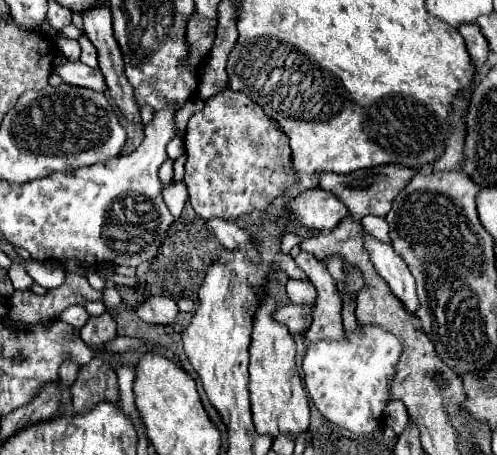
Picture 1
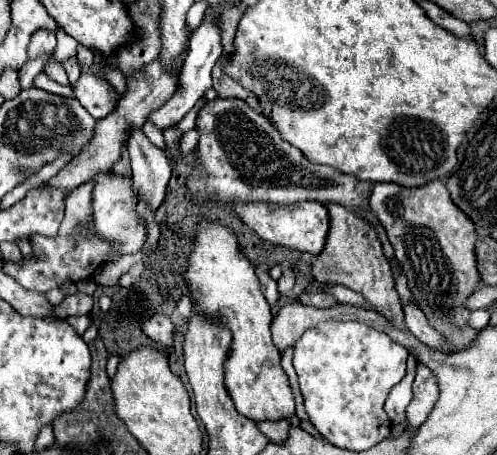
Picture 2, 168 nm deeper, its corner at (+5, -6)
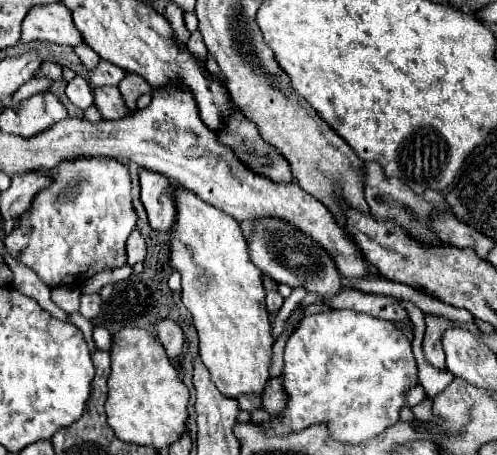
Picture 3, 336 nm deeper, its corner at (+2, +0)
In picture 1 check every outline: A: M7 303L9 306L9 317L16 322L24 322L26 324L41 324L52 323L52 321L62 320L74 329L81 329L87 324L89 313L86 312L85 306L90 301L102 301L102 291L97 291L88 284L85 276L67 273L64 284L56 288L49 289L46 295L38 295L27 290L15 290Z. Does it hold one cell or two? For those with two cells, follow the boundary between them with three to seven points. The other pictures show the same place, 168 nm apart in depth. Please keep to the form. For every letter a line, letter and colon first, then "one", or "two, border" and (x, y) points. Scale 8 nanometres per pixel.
A: two, border (84, 306), (80, 304), (68, 306), (58, 316), (59, 319)

